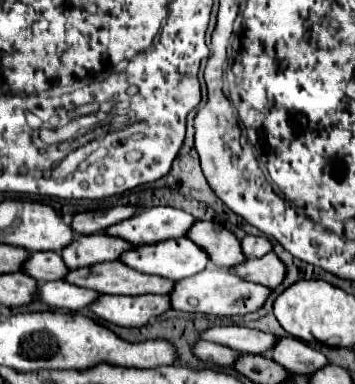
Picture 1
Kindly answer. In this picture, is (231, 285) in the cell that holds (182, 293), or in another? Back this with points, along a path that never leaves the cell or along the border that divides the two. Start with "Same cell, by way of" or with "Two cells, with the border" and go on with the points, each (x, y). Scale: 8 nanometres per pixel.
Same cell, by way of (206, 284)

